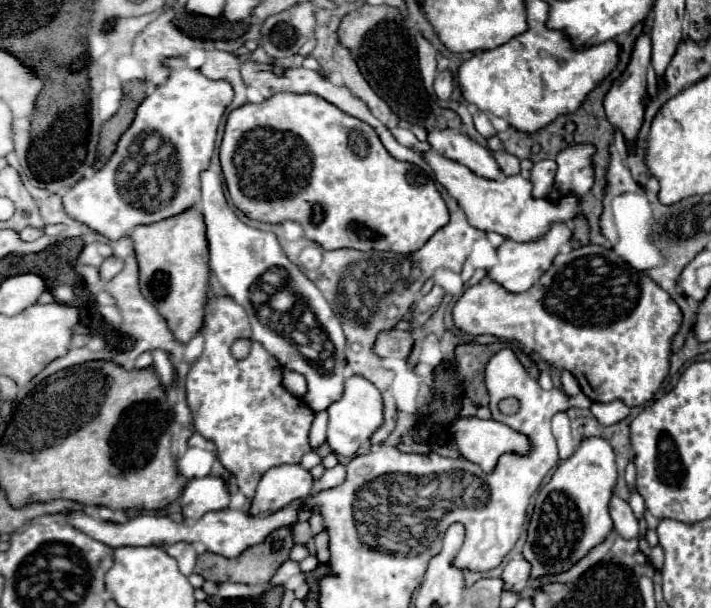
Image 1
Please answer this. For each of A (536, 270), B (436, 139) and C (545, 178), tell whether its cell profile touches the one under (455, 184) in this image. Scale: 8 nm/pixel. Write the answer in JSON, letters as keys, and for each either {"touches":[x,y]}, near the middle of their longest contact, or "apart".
{"A":{"touches":[538,237]},"B":{"touches":[465,166]},"C":{"touches":[531,191]}}

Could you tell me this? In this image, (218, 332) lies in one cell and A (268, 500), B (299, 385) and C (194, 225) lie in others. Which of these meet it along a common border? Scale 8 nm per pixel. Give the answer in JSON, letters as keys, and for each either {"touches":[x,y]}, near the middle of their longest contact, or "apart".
{"A":{"touches":[267,471]},"B":{"touches":[287,389]},"C":{"touches":[204,310]}}

